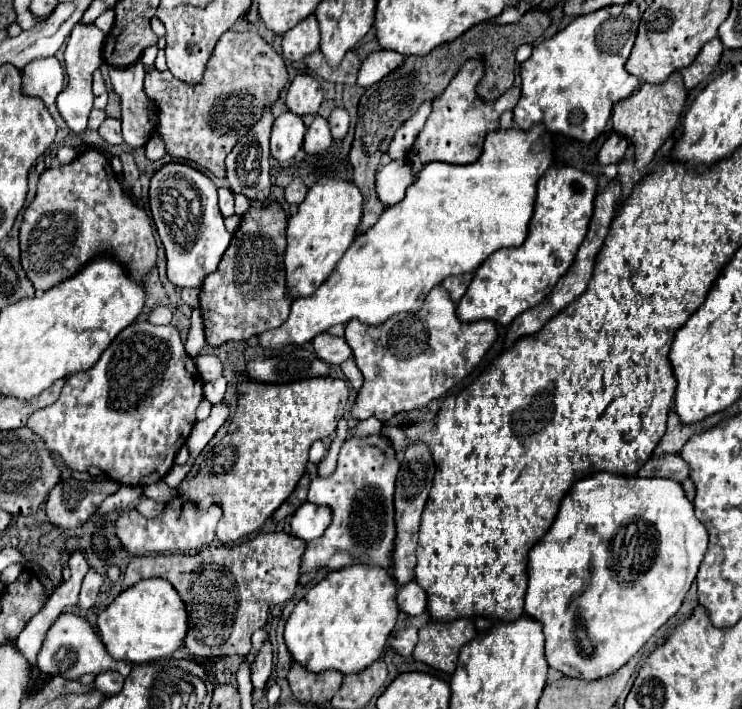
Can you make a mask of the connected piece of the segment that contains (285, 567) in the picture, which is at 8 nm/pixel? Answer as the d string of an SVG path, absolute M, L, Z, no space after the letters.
M262 533L256 539L230 547L204 547L196 555L154 555L132 557L122 589L136 585L142 579L162 577L174 585L186 603L190 629L184 639L184 649L194 657L224 657L248 655L252 649L250 637L268 621L268 611L288 601L294 595L300 577L300 559L306 541L288 533Z

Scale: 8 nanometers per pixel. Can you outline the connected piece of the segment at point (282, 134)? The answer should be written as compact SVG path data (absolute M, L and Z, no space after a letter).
M282 113L274 125L270 135L270 153L276 161L290 161L302 147L304 139L304 123L292 113Z

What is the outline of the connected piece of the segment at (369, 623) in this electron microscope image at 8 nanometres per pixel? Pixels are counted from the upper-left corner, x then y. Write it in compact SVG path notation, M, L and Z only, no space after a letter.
M354 565L344 567L340 571L328 573L318 585L314 585L304 599L298 601L290 619L286 621L284 641L292 655L292 661L306 667L312 673L322 673L328 669L340 671L342 675L358 673L370 667L376 659L382 657L386 639L392 633L396 619L398 619L398 605L396 605L396 583L392 575L376 565Z

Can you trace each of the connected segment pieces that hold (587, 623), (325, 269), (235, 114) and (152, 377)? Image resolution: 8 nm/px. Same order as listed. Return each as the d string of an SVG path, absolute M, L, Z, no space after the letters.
M596 473L596 475L588 477L588 479L576 481L574 487L570 489L570 493L562 499L560 511L556 515L554 525L532 547L530 559L528 559L528 589L526 589L524 615L542 623L544 637L546 637L544 655L546 655L548 665L552 669L560 671L566 677L576 677L576 679L584 679L584 681L594 681L594 679L602 679L606 675L616 673L680 609L692 581L696 579L696 573L698 573L698 567L700 567L700 563L704 559L706 547L708 547L708 531L696 519L694 505L684 497L684 491L682 491L680 483L676 483L672 479L620 477L620 475L612 475L612 473Z
M322 177L308 191L304 203L298 207L298 213L288 219L288 227L286 227L288 245L286 245L286 253L284 253L284 269L286 269L286 283L288 283L290 299L308 297L326 281L326 277L332 273L334 265L342 259L342 255L354 241L360 219L362 219L362 193L352 183L338 181L332 177Z
M228 31L220 37L202 83L188 85L174 79L170 71L152 69L146 73L144 93L156 105L156 133L164 141L166 153L182 163L198 163L218 179L224 179L226 155L260 121L264 109L278 101L288 83L290 77L282 55L256 31Z
M136 321L116 335L92 369L68 377L60 399L34 411L28 419L28 427L36 431L70 469L88 471L88 467L96 465L108 479L120 485L144 487L162 481L174 465L174 457L186 443L196 421L196 407L204 399L202 387L200 373L192 357L186 353L178 329L172 325L156 327L148 321Z

